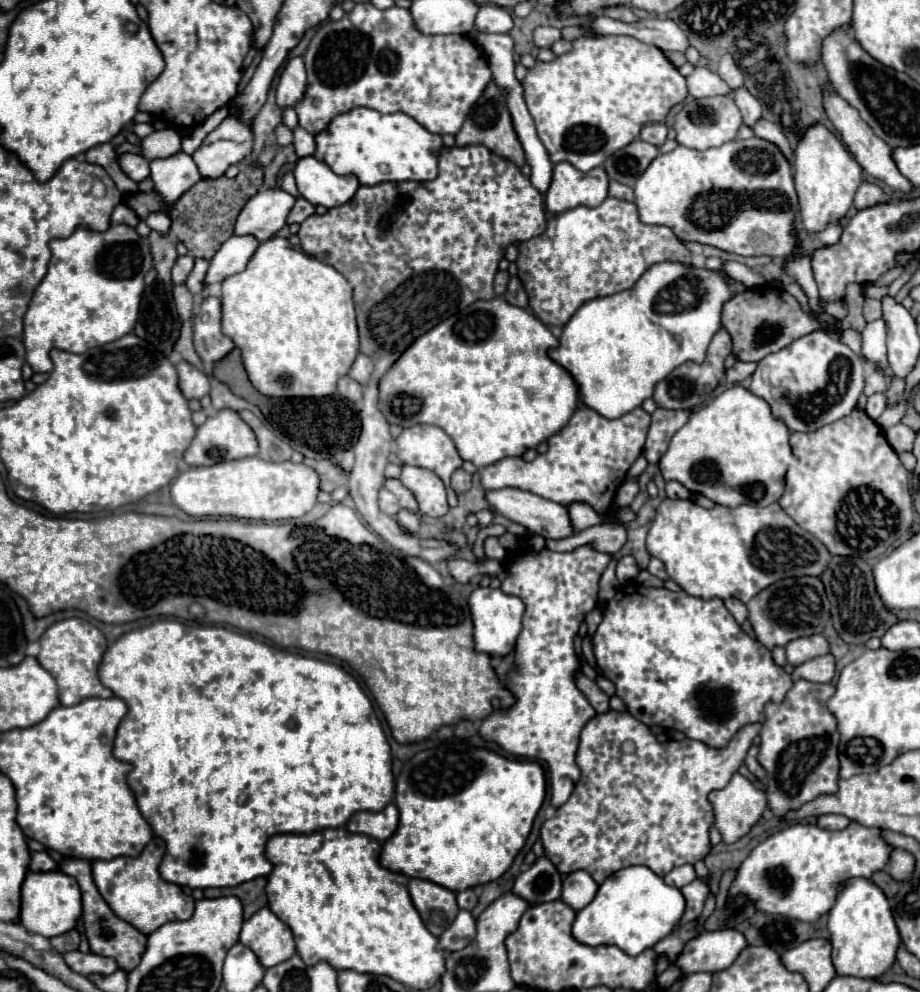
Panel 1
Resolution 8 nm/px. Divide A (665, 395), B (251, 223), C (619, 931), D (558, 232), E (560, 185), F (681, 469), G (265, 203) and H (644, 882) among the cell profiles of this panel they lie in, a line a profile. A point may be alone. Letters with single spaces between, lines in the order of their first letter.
A
B G
C H
D
E
F

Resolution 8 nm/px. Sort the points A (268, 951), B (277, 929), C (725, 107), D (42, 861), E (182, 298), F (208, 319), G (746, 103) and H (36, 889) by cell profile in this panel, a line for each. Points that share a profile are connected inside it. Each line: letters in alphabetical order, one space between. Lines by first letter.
A B
C
D
E
F
G
H

